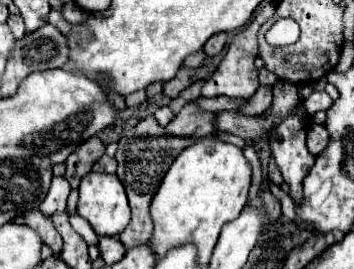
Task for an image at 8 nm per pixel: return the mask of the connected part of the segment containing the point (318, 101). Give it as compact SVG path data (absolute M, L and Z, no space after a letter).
M313 91L307 99L303 99L303 105L309 115L315 115L317 111L327 111L331 107L333 99L325 91Z

